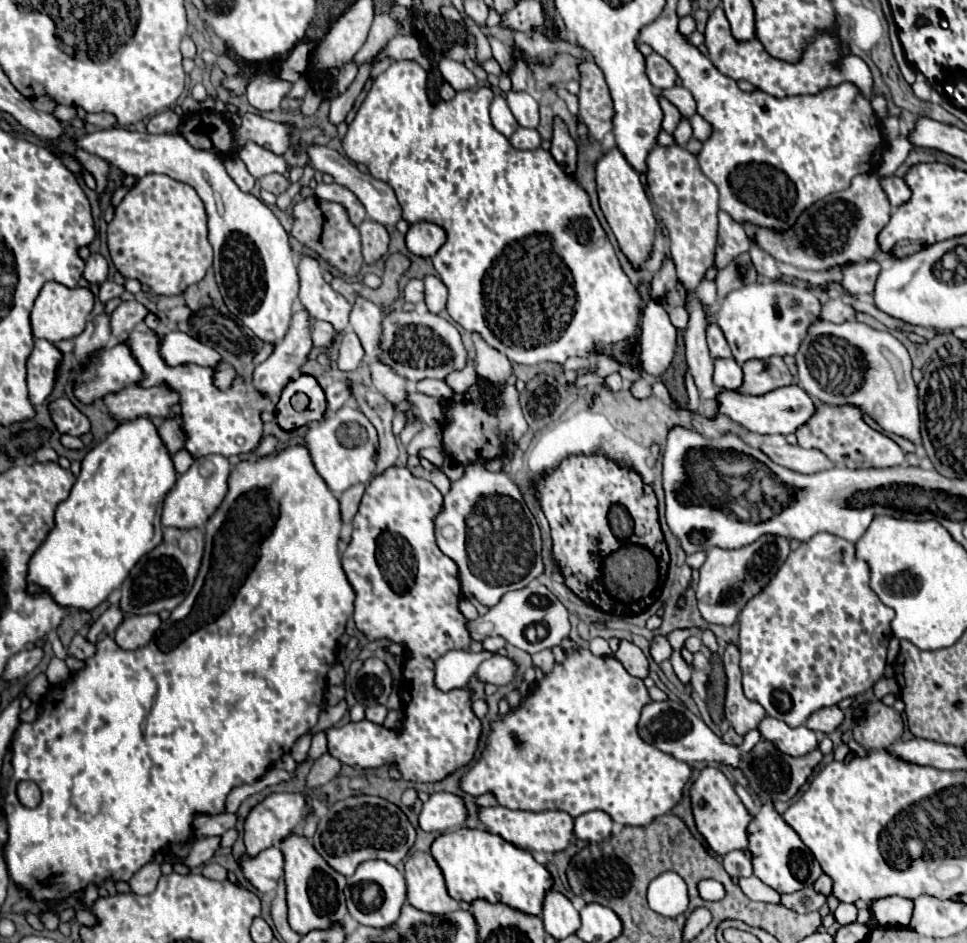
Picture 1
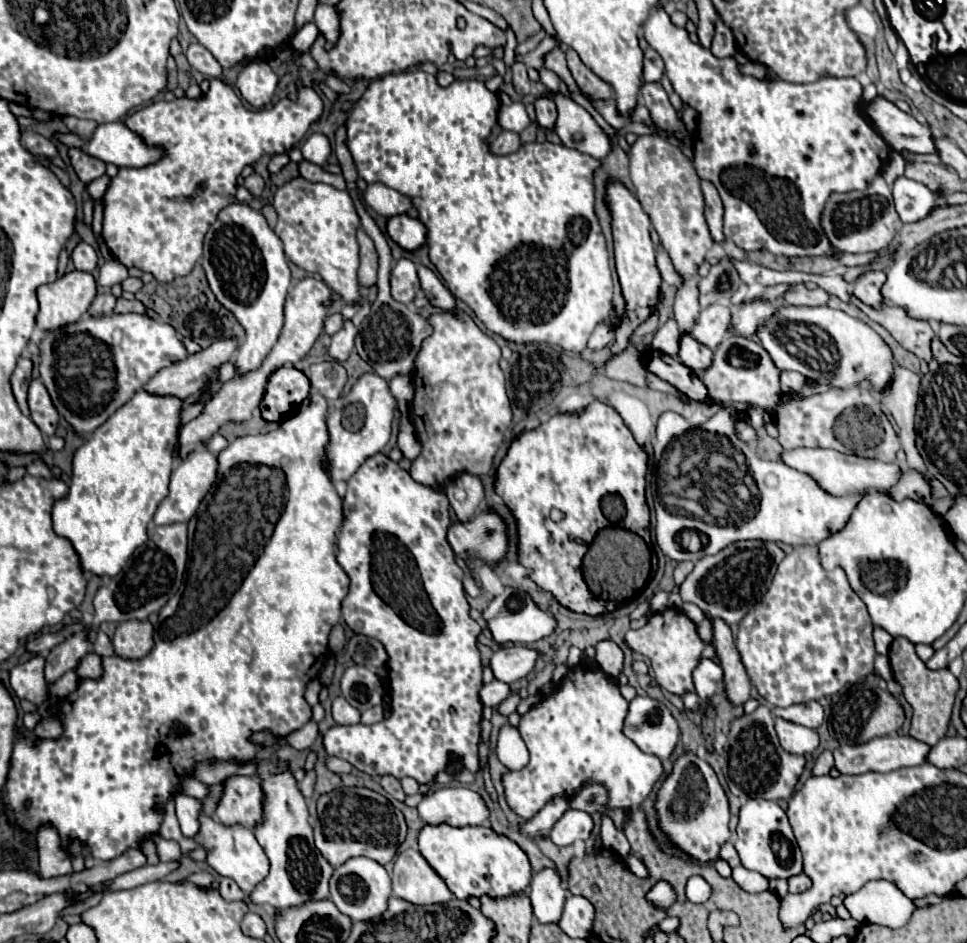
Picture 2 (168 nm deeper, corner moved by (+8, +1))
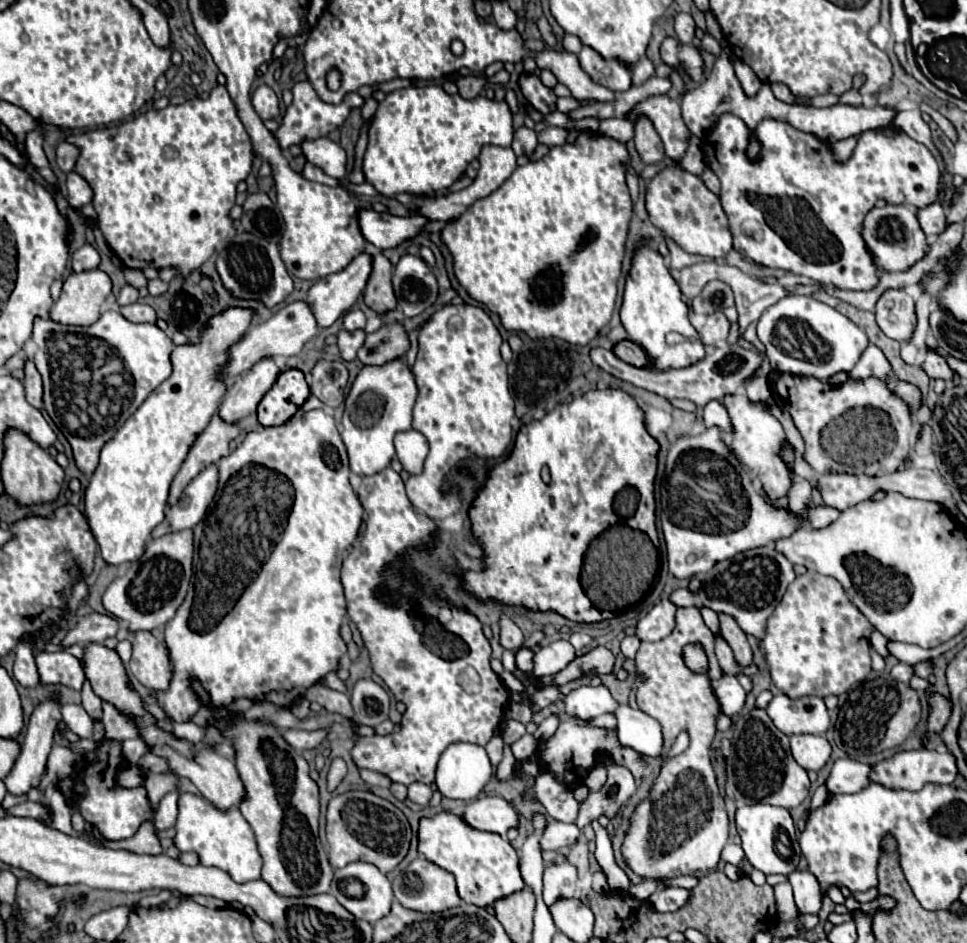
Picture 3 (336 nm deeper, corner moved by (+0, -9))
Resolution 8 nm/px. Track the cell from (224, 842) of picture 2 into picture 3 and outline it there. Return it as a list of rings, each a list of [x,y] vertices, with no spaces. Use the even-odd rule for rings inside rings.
[[[182,793],[178,797],[178,819],[174,823],[176,835],[174,845],[180,851],[194,851],[198,853],[198,859],[202,865],[218,867],[238,883],[260,879],[262,869],[262,857],[256,847],[254,831],[250,829],[250,823],[242,817],[240,809],[226,809],[220,811],[218,807],[210,805],[202,795],[194,793]]]

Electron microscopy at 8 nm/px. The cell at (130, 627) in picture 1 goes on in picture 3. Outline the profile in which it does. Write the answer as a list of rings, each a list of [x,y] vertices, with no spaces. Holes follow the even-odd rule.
[[[148,631],[134,633],[132,643],[132,675],[150,691],[166,691],[172,679],[172,663],[166,645]]]

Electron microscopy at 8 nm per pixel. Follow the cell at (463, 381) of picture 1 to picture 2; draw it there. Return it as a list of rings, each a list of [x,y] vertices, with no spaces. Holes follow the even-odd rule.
[[[438,311],[430,317],[430,323],[434,333],[422,343],[412,379],[414,401],[410,407],[410,417],[422,443],[422,453],[418,459],[414,459],[410,475],[422,485],[444,487],[448,479],[462,471],[474,475],[484,475],[490,471],[494,455],[504,439],[504,431],[513,426],[513,414],[506,391],[506,379],[500,369],[500,347],[496,341],[484,335],[466,313],[464,319],[456,319],[446,311]]]

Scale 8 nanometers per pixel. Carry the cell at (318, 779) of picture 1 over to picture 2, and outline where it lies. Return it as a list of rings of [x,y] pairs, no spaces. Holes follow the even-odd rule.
[[[326,757],[326,767],[332,771],[332,773],[350,773],[352,771],[352,765],[344,759],[338,759],[338,757]]]

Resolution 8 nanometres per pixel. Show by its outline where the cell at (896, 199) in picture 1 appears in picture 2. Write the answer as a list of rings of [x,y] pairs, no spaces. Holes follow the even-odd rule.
[[[898,177],[892,183],[892,197],[894,197],[894,207],[904,223],[920,221],[926,215],[930,215],[934,207],[948,201],[934,195],[934,191],[930,191],[926,185],[912,181],[908,177]]]

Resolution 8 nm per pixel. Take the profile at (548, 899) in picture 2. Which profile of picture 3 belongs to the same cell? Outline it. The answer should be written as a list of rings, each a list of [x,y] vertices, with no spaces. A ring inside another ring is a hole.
[[[568,861],[548,865],[544,869],[544,887],[542,887],[542,899],[546,905],[552,905],[560,897],[574,897],[576,891],[576,867]]]

